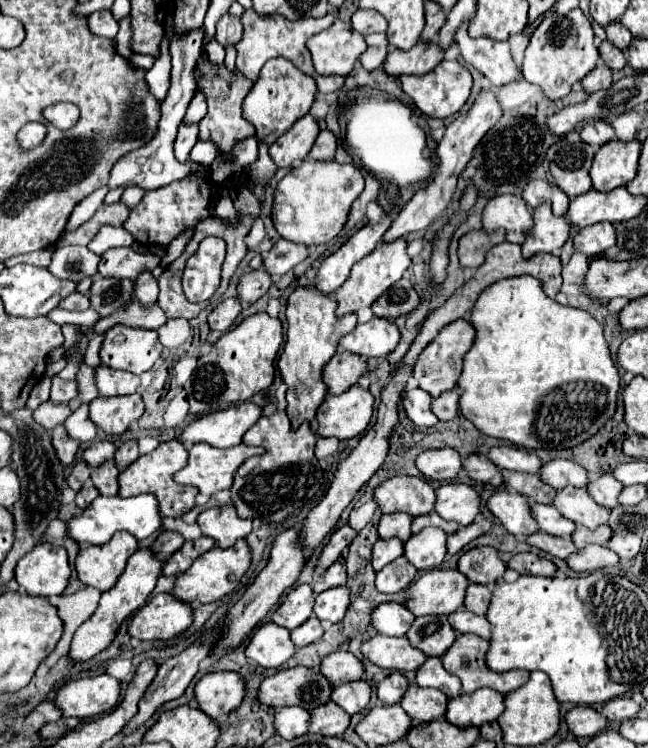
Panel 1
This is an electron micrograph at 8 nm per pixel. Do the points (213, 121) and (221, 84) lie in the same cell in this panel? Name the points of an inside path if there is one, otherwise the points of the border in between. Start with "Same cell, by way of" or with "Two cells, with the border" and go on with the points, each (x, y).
Same cell, by way of (220, 103)

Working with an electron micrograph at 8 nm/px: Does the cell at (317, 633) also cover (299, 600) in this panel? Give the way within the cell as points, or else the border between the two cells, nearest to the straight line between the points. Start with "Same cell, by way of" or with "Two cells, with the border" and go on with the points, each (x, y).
Two cells, with the border (290, 632), (306, 623), (307, 619), (314, 614)

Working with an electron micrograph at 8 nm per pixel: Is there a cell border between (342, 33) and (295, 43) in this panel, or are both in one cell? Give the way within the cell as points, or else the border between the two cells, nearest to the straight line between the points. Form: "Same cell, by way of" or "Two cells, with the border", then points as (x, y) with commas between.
Two cells, with the border (336, 19), (328, 29), (313, 35), (307, 41), (307, 47), (311, 52), (313, 65), (317, 73), (324, 76), (341, 76), (345, 78)

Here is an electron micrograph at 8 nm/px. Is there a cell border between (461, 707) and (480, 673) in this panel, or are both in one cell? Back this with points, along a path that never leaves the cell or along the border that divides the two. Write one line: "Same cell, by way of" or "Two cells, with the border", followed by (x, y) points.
Two cells, with the border (463, 693), (471, 694), (475, 691), (478, 691), (479, 689), (489, 688), (494, 689), (496, 692), (499, 692), (501, 693), (501, 695), (504, 696)

